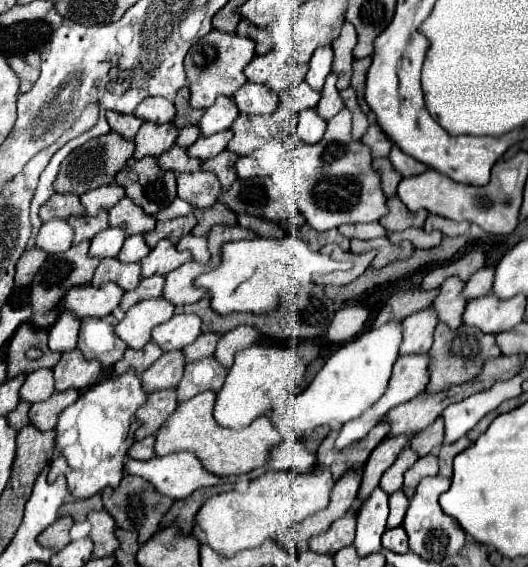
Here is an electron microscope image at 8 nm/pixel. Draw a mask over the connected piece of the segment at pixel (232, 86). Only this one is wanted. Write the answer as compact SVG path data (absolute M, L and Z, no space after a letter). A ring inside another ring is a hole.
M213 29L205 37L201 37L185 57L185 71L191 89L191 107L207 109L219 95L233 97L235 91L247 81L243 69L255 57L255 43L249 37L239 37L231 33L223 33Z

